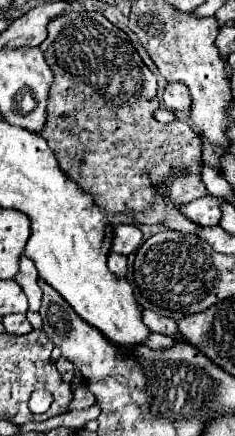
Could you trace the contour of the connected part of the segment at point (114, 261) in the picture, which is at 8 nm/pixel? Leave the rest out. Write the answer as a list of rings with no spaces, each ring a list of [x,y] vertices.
[[[109,254],[109,270],[117,276],[117,278],[125,278],[125,272],[127,272],[127,256],[121,256],[121,254]]]

